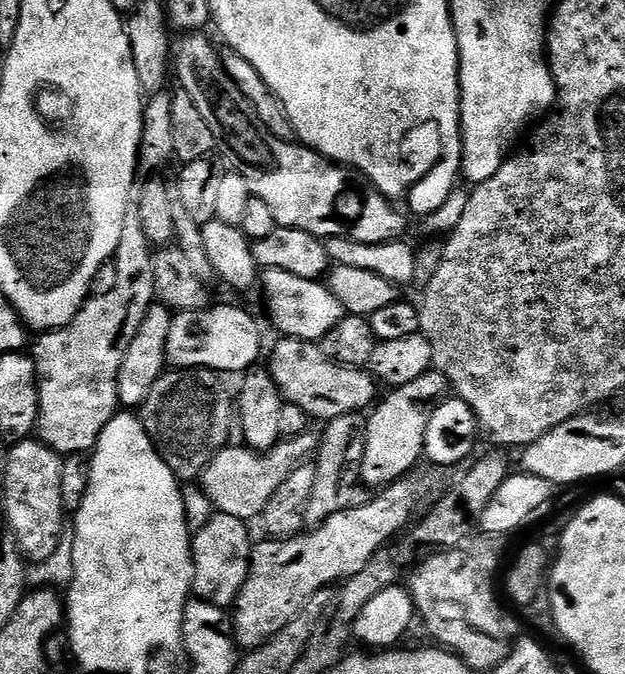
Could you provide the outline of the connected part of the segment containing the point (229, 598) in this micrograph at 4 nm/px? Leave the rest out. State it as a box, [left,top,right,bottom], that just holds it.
[192,514,254,610]

